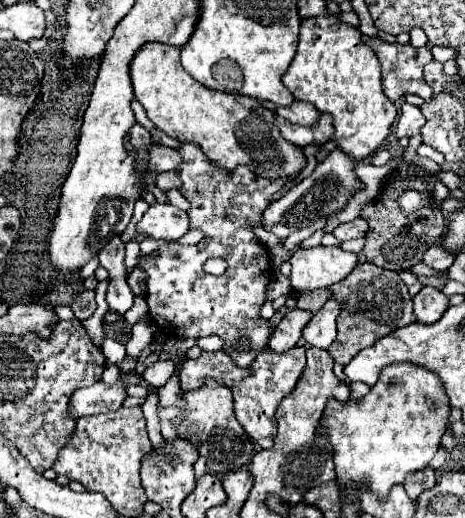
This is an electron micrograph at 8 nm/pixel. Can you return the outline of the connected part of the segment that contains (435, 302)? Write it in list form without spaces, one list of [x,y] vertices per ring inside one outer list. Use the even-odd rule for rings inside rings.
[[[425,285],[421,289],[421,293],[417,293],[417,297],[413,299],[415,305],[415,315],[417,321],[421,323],[435,323],[443,317],[443,313],[449,307],[449,297],[437,289],[433,289],[431,285]]]

